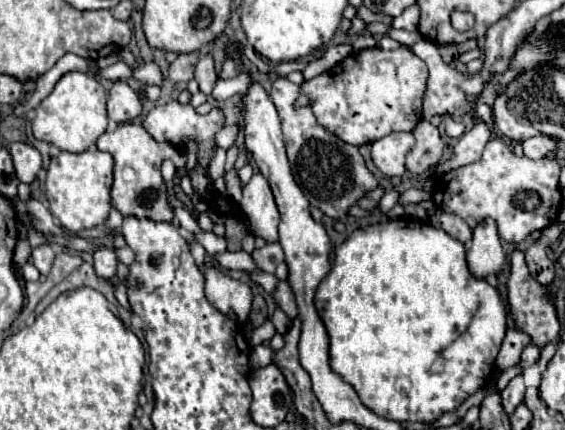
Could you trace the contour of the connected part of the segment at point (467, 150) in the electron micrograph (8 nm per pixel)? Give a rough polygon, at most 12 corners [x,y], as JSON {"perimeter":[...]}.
{"perimeter":[[477,121],[459,137],[443,171],[477,161],[485,149],[489,127]]}

